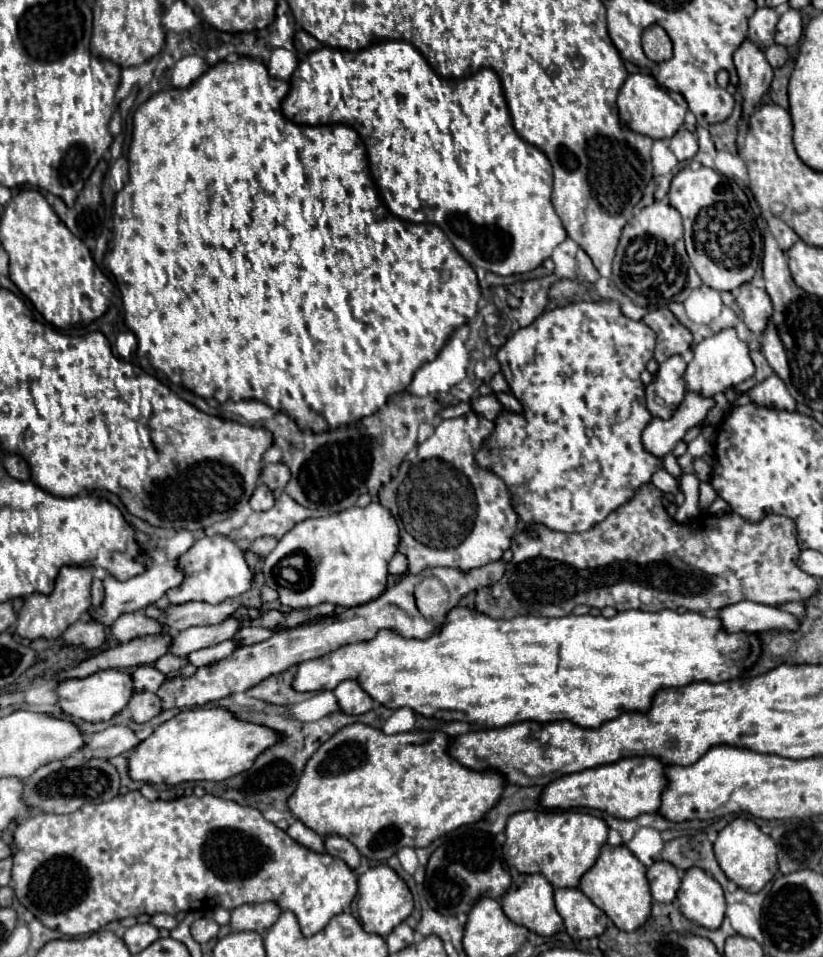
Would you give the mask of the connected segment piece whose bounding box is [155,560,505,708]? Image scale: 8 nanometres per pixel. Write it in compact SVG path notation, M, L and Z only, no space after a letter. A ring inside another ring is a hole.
M497 560L497 562L489 562L481 568L473 568L469 572L457 570L457 568L427 568L425 572L413 576L407 574L399 584L387 588L379 598L371 600L369 604L361 604L361 606L353 606L353 608L345 608L321 622L309 624L309 626L297 626L297 628L287 628L287 630L277 630L273 632L273 636L265 642L253 644L253 646L245 646L239 648L233 656L205 666L205 668L197 668L197 672L189 678L171 678L165 680L161 684L161 688L155 692L161 702L163 708L185 708L185 706L203 706L207 702L231 696L235 692L245 692L253 686L257 686L261 680L265 680L265 676L273 676L277 672L283 672L291 666L297 666L305 660L315 660L317 656L325 656L345 644L357 644L357 642L367 642L373 640L377 630L393 630L403 638L425 638L429 636L429 632L433 632L435 624L431 620L425 620L425 616L417 610L415 606L415 596L413 590L415 586L427 578L427 576L435 576L439 578L447 590L449 590L449 604L455 606L465 594L469 594L471 590L477 588L477 572L479 572L479 588L491 586L493 582L501 580L503 572L505 572L505 562Z

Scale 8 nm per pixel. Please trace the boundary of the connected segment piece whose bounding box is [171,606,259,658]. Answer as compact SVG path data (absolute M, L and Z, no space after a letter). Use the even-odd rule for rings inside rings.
M239 606L237 612L229 618L225 618L219 624L213 626L193 626L187 628L185 632L175 634L173 638L173 646L171 646L171 654L175 656L187 656L189 652L219 644L221 640L229 640L229 636L235 636L245 622L251 622L259 618L259 610L253 606Z

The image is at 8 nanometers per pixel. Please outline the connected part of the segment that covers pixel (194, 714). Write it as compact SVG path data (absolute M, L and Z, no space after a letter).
M223 708L181 710L177 716L157 726L151 736L129 752L127 772L131 780L147 784L221 782L251 768L253 760L275 742L277 736L273 736L269 728L237 720Z

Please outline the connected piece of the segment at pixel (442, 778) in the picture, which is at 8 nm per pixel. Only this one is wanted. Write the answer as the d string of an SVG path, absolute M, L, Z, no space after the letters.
M351 724L333 734L307 760L295 792L289 796L289 812L319 836L343 836L361 856L383 862L403 846L425 848L439 836L481 820L501 798L505 778L499 772L475 772L447 754L451 736L435 732L405 732L385 736L379 728L367 724Z

